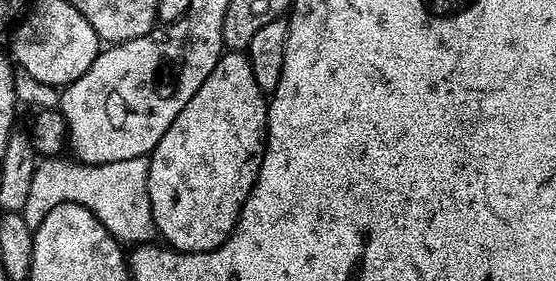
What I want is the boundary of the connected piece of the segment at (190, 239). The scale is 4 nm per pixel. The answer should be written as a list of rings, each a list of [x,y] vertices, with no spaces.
[[[243,44],[228,45],[221,60],[217,60],[215,70],[205,76],[191,101],[181,108],[181,112],[177,112],[173,124],[169,124],[165,136],[161,136],[161,144],[157,144],[154,154],[150,155],[153,164],[153,208],[168,239],[179,245],[176,247],[201,250],[214,246],[226,236],[229,228],[233,228],[245,200],[249,200],[253,192],[253,184],[257,184],[272,125],[273,106],[268,91],[259,81],[254,49]]]

